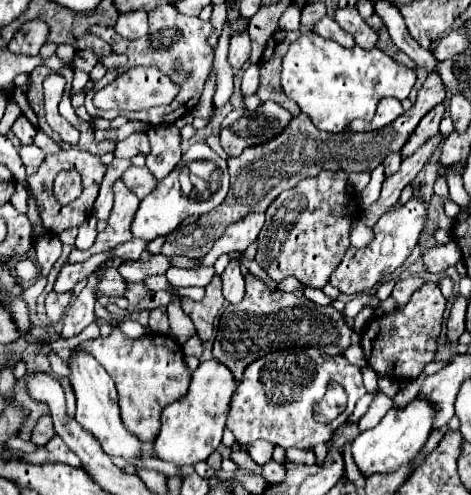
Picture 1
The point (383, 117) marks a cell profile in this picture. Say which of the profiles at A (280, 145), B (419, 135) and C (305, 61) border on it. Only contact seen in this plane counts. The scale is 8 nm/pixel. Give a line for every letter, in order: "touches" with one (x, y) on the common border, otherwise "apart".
A: touches (380, 127)
B: apart
C: touches (375, 110)

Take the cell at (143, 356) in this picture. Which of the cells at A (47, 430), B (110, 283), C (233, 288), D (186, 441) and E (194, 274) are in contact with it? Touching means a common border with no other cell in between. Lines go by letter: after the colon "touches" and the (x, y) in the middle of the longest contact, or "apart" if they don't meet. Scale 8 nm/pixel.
A: apart
B: apart
C: apart
D: touches (171, 403)
E: apart

